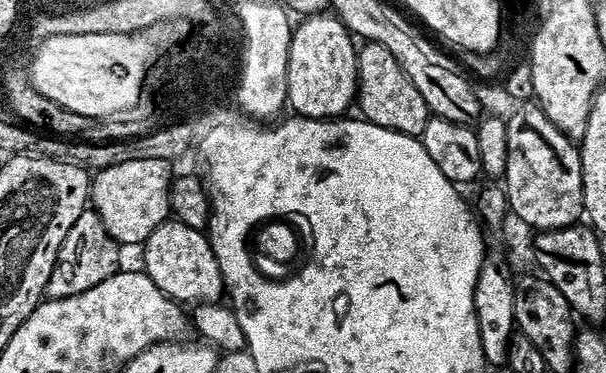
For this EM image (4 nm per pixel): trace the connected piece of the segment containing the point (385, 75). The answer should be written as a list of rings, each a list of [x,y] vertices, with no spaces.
[[[370,42],[364,43],[358,49],[358,54],[359,86],[357,89],[357,108],[359,104],[360,110],[363,111],[360,112],[362,119],[373,122],[377,126],[385,126],[389,130],[397,130],[406,136],[422,137],[428,120],[432,119],[432,114],[425,106],[425,98],[421,98],[421,93],[417,91],[417,86],[413,86],[413,82],[409,82],[409,74],[405,74],[405,70],[401,70],[397,58],[393,58],[393,54],[389,54],[389,50],[385,50],[385,46]]]

